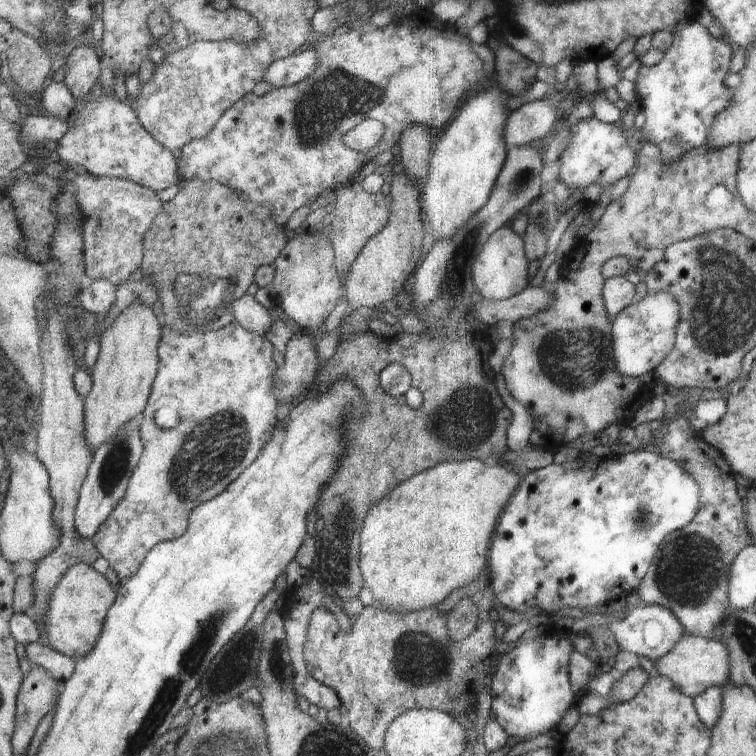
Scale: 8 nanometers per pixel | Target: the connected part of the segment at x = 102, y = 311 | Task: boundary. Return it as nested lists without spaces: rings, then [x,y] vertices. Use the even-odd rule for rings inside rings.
[[[96,280],[88,288],[83,289],[80,304],[86,313],[94,314],[94,316],[106,316],[113,311],[114,304],[118,303],[120,290],[121,288],[116,288],[111,281]]]

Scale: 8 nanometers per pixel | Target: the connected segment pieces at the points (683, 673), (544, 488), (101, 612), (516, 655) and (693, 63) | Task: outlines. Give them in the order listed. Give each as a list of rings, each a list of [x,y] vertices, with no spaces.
[[[686,635],[678,641],[678,644],[662,658],[654,660],[656,676],[670,678],[675,682],[680,692],[694,699],[703,694],[709,687],[724,687],[729,684],[731,675],[731,653],[726,644],[719,638],[707,639]]]
[[[648,449],[626,452],[622,455],[614,455],[612,458],[605,458],[604,462],[596,464],[596,470],[592,466],[578,464],[556,464],[542,467],[527,476],[524,476],[523,483],[516,491],[507,510],[504,511],[504,520],[499,520],[498,530],[495,538],[491,542],[491,555],[488,568],[488,576],[492,583],[495,603],[504,608],[510,608],[516,612],[526,612],[528,608],[538,608],[540,613],[554,615],[561,608],[586,608],[586,606],[596,606],[596,604],[606,605],[606,602],[616,601],[618,598],[630,596],[641,580],[644,578],[648,567],[651,566],[655,556],[655,549],[671,534],[679,528],[686,527],[688,523],[698,514],[700,508],[700,488],[695,478],[678,462],[670,460],[662,455],[656,455]]]
[[[76,564],[52,594],[50,608],[43,615],[41,628],[44,642],[78,662],[82,661],[99,644],[108,612],[111,612],[118,596],[118,587],[112,586],[104,574],[90,564]]]
[[[554,627],[550,636],[528,642],[521,637],[516,643],[504,646],[500,664],[490,682],[490,698],[495,721],[509,736],[528,740],[550,732],[560,724],[568,708],[574,704],[570,688],[570,660],[574,651],[572,632]]]
[[[685,23],[676,34],[673,32],[673,42],[656,66],[640,64],[634,82],[638,106],[646,115],[642,132],[658,146],[664,164],[672,164],[688,150],[703,149],[708,144],[716,116],[724,112],[732,100],[724,84],[734,52],[732,48],[736,47],[729,40],[714,38],[703,25]]]

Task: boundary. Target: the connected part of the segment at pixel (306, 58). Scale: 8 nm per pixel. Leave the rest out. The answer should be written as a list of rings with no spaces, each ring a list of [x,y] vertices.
[[[305,49],[296,55],[286,56],[274,60],[270,64],[263,80],[271,85],[272,89],[280,89],[301,82],[316,68],[316,52]]]

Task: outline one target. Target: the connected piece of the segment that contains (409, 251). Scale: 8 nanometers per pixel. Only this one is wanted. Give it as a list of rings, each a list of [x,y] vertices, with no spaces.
[[[399,171],[390,176],[393,177],[389,178],[389,185],[386,188],[391,196],[391,215],[388,222],[360,250],[346,276],[346,284],[342,284],[350,306],[356,309],[379,308],[380,304],[392,300],[404,288],[408,276],[414,276],[416,262],[420,260],[420,248],[424,240],[420,222],[420,194],[409,176],[403,176]]]

